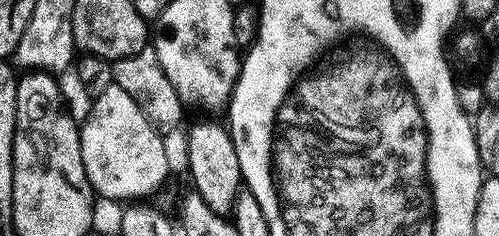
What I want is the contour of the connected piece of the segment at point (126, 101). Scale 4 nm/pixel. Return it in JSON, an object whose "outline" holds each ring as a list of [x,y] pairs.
{"outline":[[[115,83],[109,85],[101,96],[94,98],[91,104],[93,107],[80,126],[80,145],[84,170],[87,171],[88,182],[91,183],[94,194],[100,198],[122,200],[121,202],[148,198],[145,196],[155,192],[169,173],[169,157],[162,139],[164,136],[153,128],[131,95]]]}

